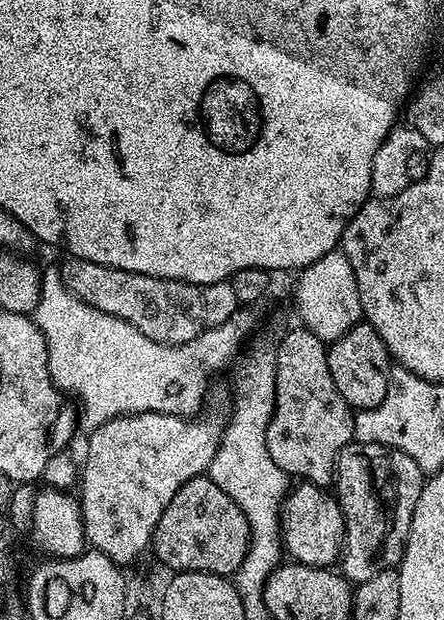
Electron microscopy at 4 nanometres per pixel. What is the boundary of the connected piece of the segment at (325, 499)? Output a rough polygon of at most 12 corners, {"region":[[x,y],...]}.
{"region":[[299,481],[282,545],[299,566],[339,561],[346,521],[329,489]]}

